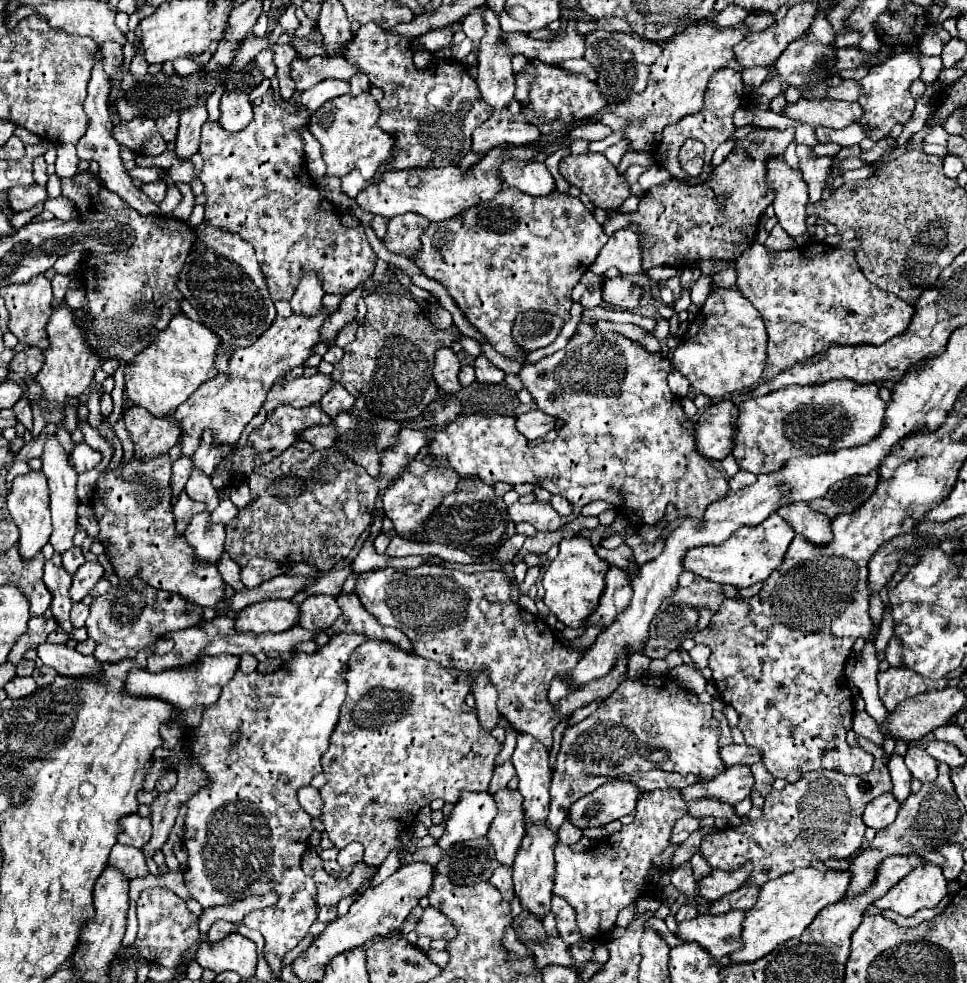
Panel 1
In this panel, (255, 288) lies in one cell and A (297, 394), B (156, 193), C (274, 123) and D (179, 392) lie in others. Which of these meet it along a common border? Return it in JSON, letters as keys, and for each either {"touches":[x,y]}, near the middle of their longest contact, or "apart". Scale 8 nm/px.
{"A":"apart","B":"apart","C":{"touches":[254,253]},"D":{"touches":[214,333]}}

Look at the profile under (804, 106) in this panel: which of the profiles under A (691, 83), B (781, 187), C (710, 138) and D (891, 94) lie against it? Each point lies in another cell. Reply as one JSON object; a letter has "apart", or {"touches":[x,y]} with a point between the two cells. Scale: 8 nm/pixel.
{"A":"apart","B":"apart","C":"apart","D":{"touches":[861,111]}}

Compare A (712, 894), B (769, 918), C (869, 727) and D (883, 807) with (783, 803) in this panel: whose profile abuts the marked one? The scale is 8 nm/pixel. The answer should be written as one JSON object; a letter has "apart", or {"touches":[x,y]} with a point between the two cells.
{"A":{"touches":[738,869]},"B":{"touches":[785,873]},"C":{"touches":[872,741]},"D":{"touches":[866,806]}}

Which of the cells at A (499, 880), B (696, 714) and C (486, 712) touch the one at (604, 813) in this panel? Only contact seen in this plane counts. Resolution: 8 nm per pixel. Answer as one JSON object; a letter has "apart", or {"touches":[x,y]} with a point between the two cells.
{"A":"apart","B":{"touches":[586,795]},"C":"apart"}

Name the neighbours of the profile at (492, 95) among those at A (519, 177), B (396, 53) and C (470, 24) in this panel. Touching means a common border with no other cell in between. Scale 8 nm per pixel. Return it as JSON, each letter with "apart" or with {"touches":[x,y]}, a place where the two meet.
{"A":"apart","B":{"touches":[482,96]},"C":{"touches":[484,29]}}

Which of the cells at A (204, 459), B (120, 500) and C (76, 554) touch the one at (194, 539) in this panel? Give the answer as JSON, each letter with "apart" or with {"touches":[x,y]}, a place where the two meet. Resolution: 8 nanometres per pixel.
{"A":"apart","B":{"touches":[194,555]},"C":"apart"}

